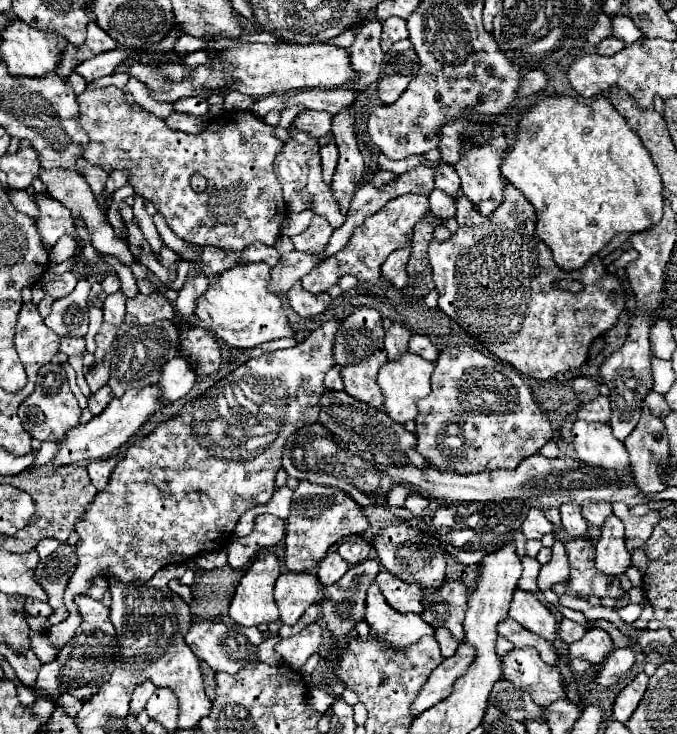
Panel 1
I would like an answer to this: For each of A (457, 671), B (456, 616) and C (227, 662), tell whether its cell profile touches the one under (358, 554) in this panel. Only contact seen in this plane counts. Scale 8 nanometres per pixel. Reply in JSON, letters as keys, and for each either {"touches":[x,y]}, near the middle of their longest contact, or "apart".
{"A":"apart","B":"apart","C":"apart"}

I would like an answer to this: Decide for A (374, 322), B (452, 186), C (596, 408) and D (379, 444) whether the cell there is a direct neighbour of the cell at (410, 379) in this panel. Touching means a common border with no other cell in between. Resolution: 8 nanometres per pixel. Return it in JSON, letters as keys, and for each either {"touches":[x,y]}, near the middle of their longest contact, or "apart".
{"A":{"touches":[377,381]},"B":"apart","C":"apart","D":{"touches":[391,418]}}

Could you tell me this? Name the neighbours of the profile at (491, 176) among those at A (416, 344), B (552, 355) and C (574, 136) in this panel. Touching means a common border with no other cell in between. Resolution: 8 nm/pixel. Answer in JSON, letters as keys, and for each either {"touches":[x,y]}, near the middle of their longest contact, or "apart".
{"A":"apart","B":{"touches":[477,209]},"C":{"touches":[500,166]}}

